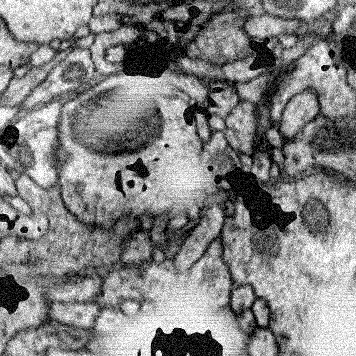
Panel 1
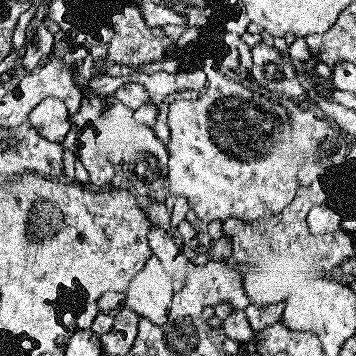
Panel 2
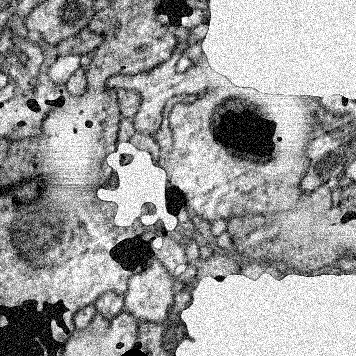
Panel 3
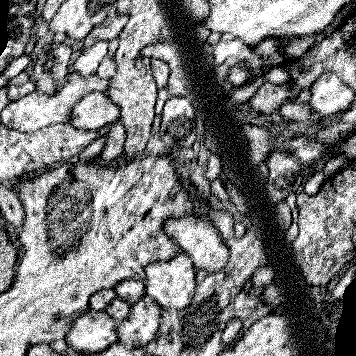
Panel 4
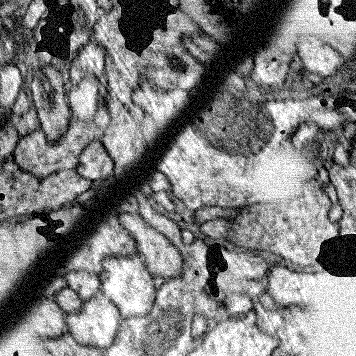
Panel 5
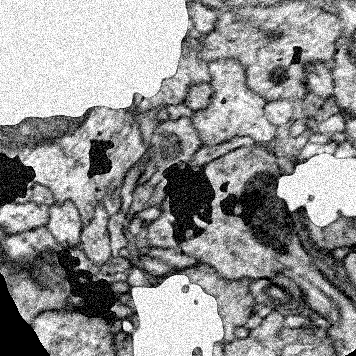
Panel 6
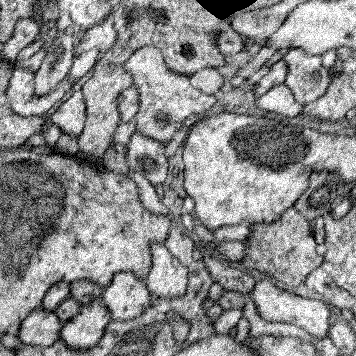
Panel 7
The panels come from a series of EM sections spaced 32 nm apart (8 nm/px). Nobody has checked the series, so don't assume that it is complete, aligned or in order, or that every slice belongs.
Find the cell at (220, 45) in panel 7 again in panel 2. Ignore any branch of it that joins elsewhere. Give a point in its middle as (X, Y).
(153, 15)

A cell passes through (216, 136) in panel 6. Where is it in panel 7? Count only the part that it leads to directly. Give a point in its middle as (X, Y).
(167, 96)

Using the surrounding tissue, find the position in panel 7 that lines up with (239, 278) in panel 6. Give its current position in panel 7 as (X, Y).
(286, 214)

